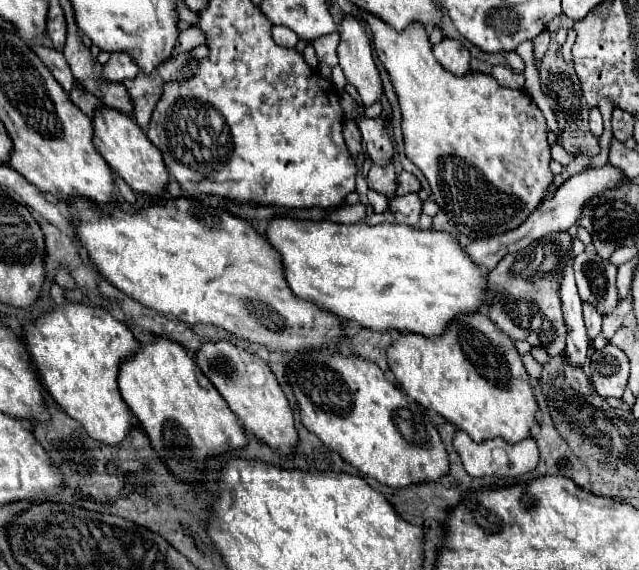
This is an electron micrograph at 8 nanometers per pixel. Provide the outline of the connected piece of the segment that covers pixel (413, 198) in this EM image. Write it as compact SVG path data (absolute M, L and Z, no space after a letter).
M407 193L403 197L391 197L389 209L395 217L395 223L415 227L417 219L421 215L421 199L417 193Z

